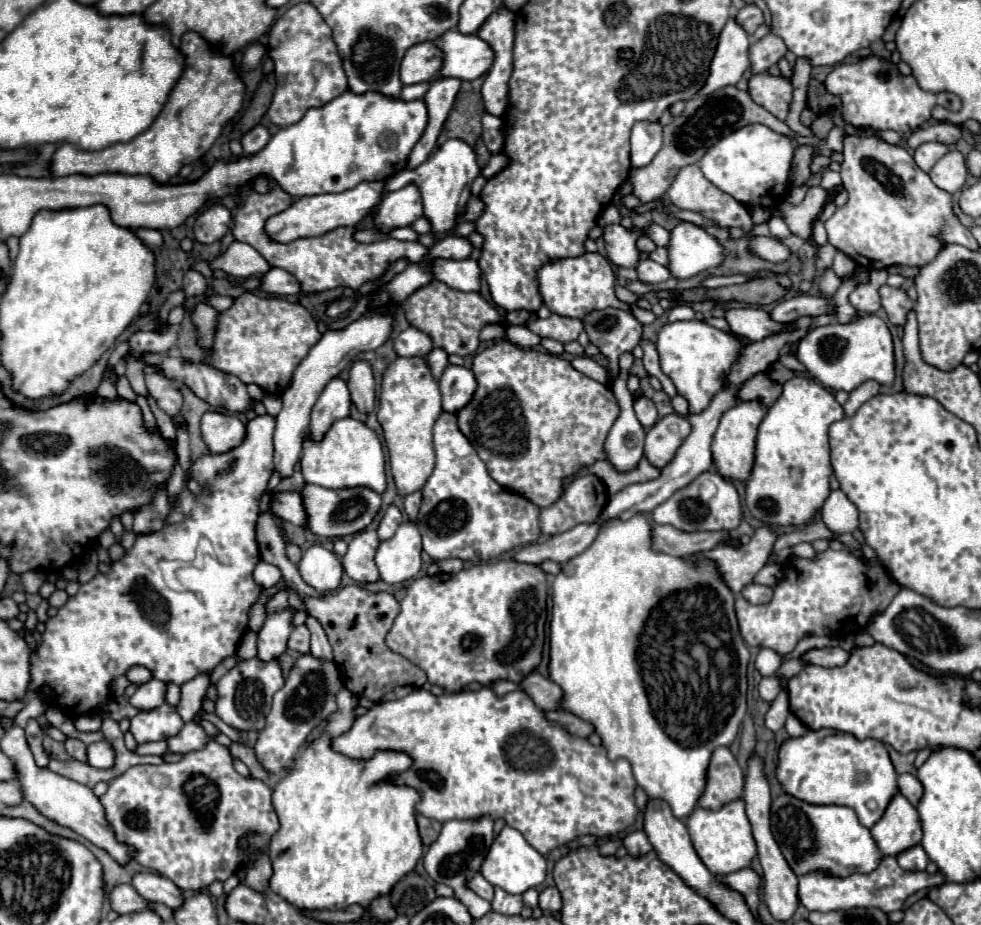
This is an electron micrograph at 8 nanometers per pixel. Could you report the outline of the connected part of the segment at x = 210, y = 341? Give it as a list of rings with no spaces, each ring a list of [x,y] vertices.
[[[198,303],[192,311],[192,321],[198,325],[200,343],[204,347],[212,347],[214,345],[214,329],[216,329],[216,321],[218,321],[218,311],[214,311],[206,303]]]

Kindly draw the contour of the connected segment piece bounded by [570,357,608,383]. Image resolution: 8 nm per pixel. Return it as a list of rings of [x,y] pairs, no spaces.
[[[572,357],[572,359],[570,359],[570,365],[572,365],[576,371],[588,375],[590,379],[596,379],[596,381],[600,381],[600,383],[606,383],[606,381],[608,381],[606,369],[604,369],[602,365],[598,365],[598,363],[596,363],[594,359],[590,359],[590,357]]]

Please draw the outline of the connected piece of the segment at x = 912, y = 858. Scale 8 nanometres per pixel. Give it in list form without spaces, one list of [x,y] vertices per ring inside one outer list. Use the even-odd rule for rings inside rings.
[[[920,845],[910,847],[908,851],[900,853],[896,859],[898,859],[900,867],[906,869],[906,871],[924,871],[926,865],[928,865],[928,855]]]

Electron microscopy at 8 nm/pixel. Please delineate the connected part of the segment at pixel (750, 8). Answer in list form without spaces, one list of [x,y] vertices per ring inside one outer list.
[[[746,5],[744,9],[738,11],[736,15],[736,21],[744,27],[746,33],[754,33],[762,23],[764,23],[764,13],[756,7],[756,5]]]

